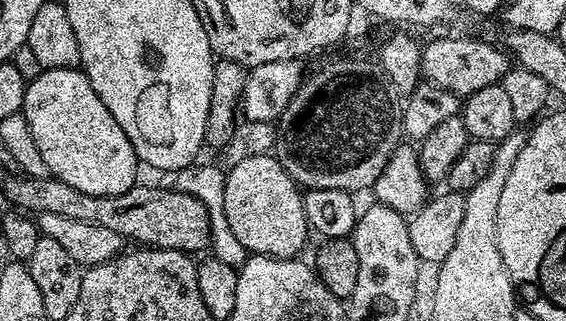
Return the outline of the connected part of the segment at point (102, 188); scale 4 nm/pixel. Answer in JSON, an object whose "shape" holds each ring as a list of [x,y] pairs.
{"shape":[[[41,70],[40,76],[28,84],[22,114],[30,125],[30,133],[34,133],[34,142],[38,144],[51,178],[66,181],[66,185],[74,185],[74,189],[82,189],[82,193],[91,195],[117,195],[137,186],[138,160],[134,145],[130,145],[130,137],[122,133],[122,125],[114,121],[114,113],[102,105],[102,97],[94,93],[94,85],[90,85],[83,70]]]}

